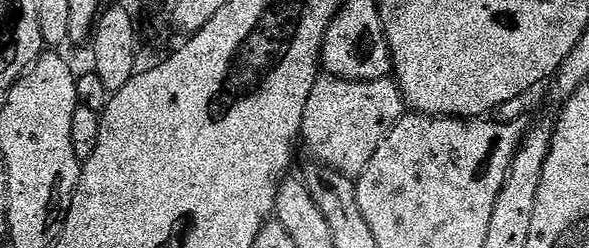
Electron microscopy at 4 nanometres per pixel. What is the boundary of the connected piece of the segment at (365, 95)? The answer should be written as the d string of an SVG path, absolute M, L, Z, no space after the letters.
M321 76L315 88L311 88L307 112L303 112L301 138L316 161L338 174L356 176L367 168L371 156L375 156L375 148L383 144L387 132L391 132L406 110L401 87L389 78L380 78L378 82L348 82Z

